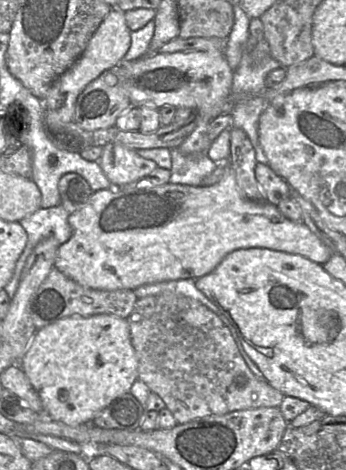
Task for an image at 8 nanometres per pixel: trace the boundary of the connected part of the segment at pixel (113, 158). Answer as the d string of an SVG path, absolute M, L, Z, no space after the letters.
M117 143L103 146L98 163L112 185L117 186L130 185L158 167L154 161L141 157L137 150Z

